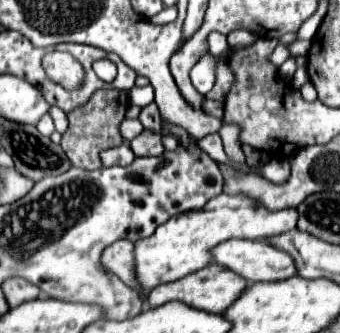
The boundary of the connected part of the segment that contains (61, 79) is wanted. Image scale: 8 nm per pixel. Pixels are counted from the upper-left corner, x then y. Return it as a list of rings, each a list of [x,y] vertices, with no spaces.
[[[50,51],[44,57],[44,71],[54,83],[62,85],[68,91],[78,89],[84,81],[82,65],[70,53],[64,53],[64,51]]]

